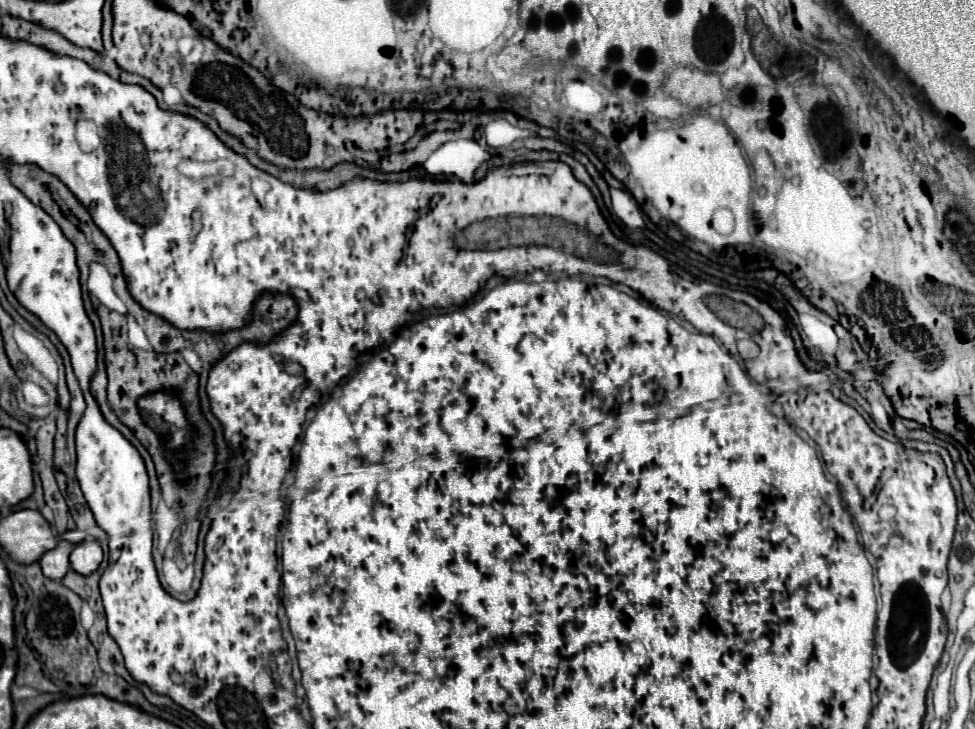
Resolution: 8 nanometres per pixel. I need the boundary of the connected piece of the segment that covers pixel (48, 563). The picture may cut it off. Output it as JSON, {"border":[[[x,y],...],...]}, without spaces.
{"border":[[[60,540],[58,546],[52,552],[46,552],[40,558],[40,566],[44,576],[52,578],[52,580],[62,580],[66,576],[66,572],[70,570],[70,552],[74,550],[74,544]]]}

